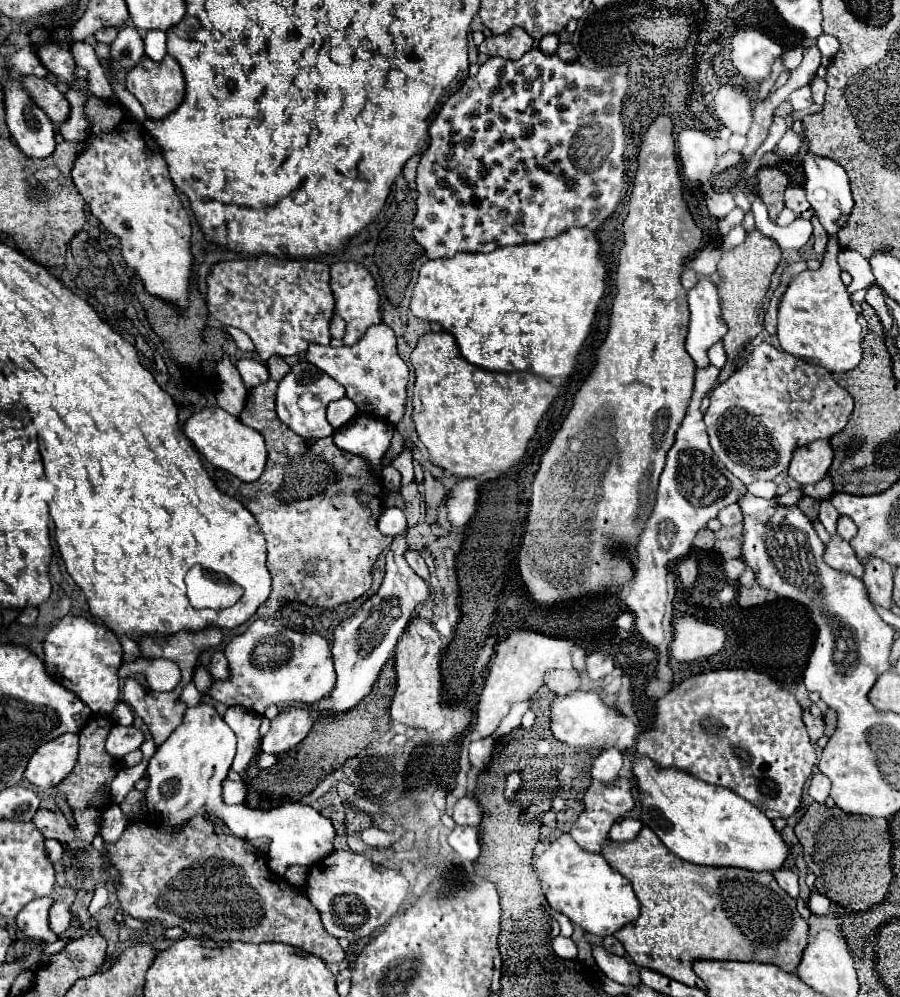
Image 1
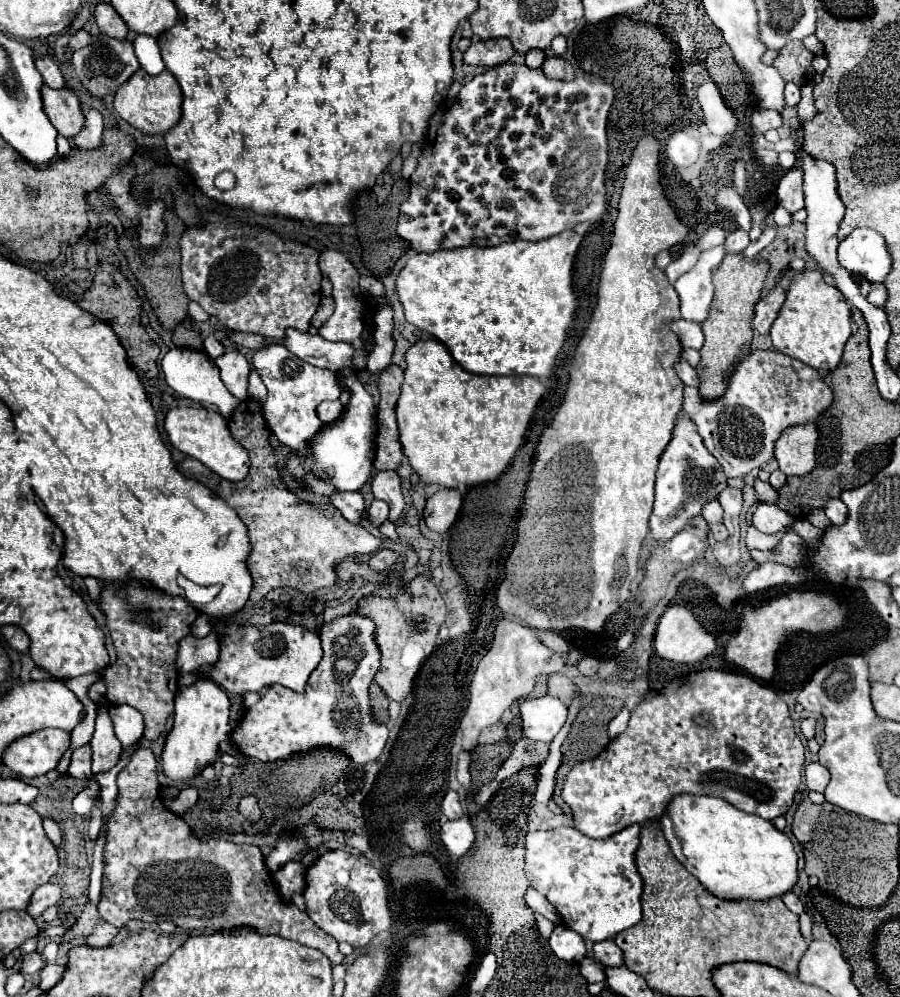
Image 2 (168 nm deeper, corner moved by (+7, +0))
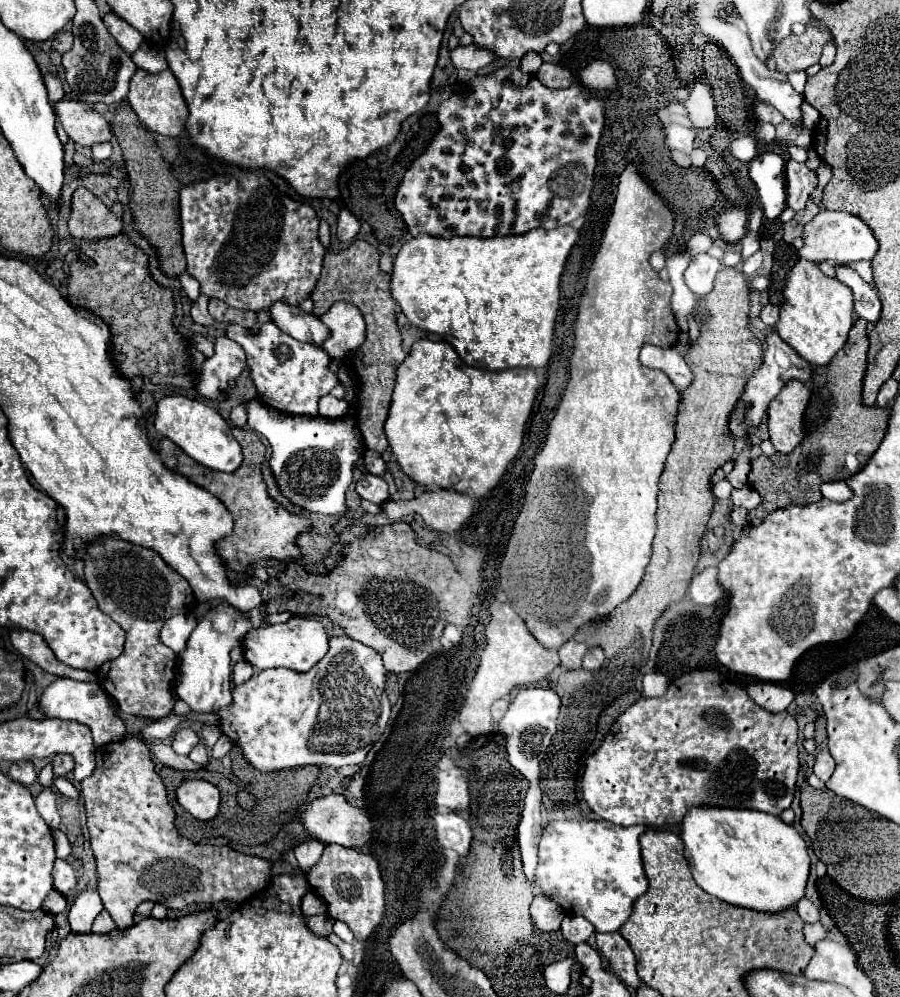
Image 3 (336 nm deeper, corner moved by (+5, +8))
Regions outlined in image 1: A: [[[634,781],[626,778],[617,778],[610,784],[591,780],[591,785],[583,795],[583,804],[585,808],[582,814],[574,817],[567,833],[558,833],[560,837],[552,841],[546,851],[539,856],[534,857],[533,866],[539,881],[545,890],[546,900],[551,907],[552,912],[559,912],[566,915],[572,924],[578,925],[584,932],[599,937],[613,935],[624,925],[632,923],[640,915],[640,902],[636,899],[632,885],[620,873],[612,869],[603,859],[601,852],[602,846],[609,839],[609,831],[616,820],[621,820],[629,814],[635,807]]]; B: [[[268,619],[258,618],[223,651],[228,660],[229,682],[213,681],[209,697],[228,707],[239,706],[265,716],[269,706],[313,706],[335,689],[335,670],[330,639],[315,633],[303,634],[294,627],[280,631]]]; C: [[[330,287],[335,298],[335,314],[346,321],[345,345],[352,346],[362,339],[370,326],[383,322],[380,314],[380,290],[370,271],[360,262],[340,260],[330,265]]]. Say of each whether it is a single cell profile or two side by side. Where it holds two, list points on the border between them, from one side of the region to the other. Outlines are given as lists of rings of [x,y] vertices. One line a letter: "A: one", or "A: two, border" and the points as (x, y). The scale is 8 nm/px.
A: two, border (566, 833), (582, 849), (600, 853)
B: one
C: one

